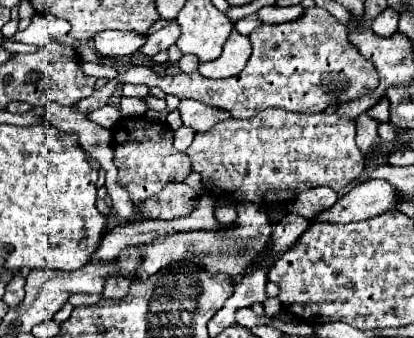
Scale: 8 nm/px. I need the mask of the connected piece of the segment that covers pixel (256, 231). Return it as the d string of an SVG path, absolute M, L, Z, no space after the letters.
M238 203L236 205L238 219L228 231L218 233L204 233L204 231L192 231L184 235L172 235L172 237L160 237L152 243L142 245L142 263L136 269L136 277L146 279L148 275L168 267L174 261L194 261L198 267L204 267L206 271L224 271L230 277L242 275L260 255L260 251L266 247L270 235L272 235L272 223L266 217L266 213L252 203Z

